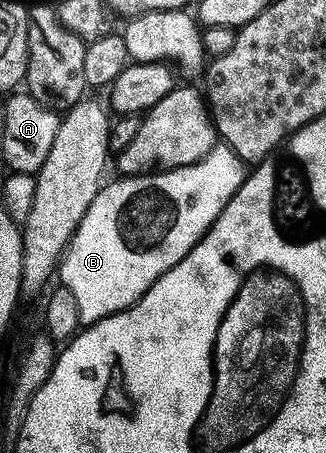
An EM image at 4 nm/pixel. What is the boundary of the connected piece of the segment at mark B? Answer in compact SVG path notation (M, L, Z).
M216 144L199 162L188 166L135 177L119 176L116 182L108 181L93 204L89 204L89 212L85 212L81 224L75 229L57 271L62 285L67 286L69 292L73 292L73 300L77 300L80 323L100 322L134 304L205 237L217 216L221 216L225 204L229 204L231 197L241 188L244 177L244 162L231 151L230 146Z

